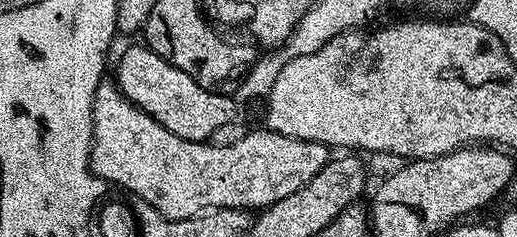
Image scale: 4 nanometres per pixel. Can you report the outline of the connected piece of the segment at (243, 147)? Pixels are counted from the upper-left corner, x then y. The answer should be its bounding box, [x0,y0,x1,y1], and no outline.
[90,80,330,219]

